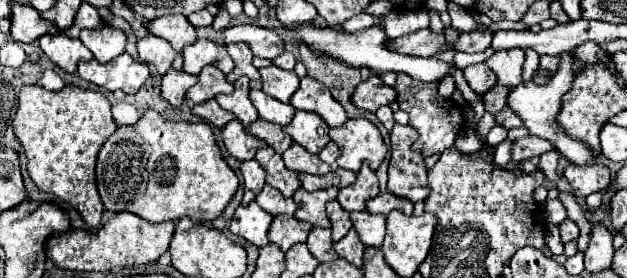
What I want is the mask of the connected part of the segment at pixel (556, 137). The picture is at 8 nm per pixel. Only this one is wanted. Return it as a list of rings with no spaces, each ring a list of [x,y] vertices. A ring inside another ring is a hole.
[[[560,53],[560,67],[558,67],[558,73],[554,75],[554,79],[548,83],[548,85],[536,85],[536,83],[520,83],[518,87],[514,87],[508,95],[508,105],[512,111],[516,111],[516,115],[522,117],[526,129],[536,135],[536,137],[542,137],[542,139],[548,139],[550,143],[554,143],[554,147],[564,153],[574,165],[588,165],[588,163],[594,163],[592,159],[592,153],[590,149],[584,145],[584,143],[578,143],[574,139],[570,139],[562,127],[558,127],[554,115],[558,113],[558,107],[560,107],[560,99],[562,95],[570,89],[570,83],[574,79],[574,71],[572,71],[572,65],[574,65],[574,55],[572,53]]]

